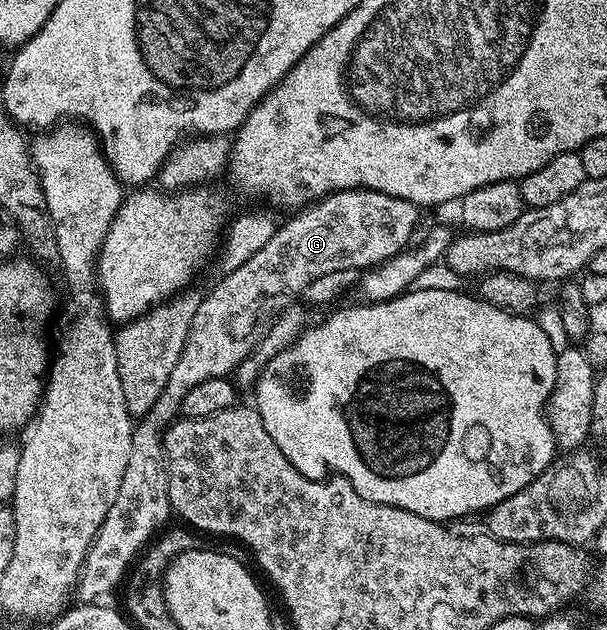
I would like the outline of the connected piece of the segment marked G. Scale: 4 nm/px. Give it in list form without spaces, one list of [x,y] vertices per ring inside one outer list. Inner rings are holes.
[[[368,187],[334,191],[331,195],[326,195],[323,199],[317,199],[309,203],[307,207],[297,210],[293,215],[296,215],[293,219],[288,219],[285,223],[283,220],[277,226],[274,237],[270,237],[270,241],[266,241],[266,245],[262,245],[262,249],[258,249],[258,253],[254,253],[250,261],[246,261],[246,265],[238,265],[238,269],[234,269],[229,275],[219,280],[221,283],[209,295],[205,294],[201,298],[198,313],[194,313],[194,321],[190,325],[190,333],[182,349],[182,357],[178,357],[178,365],[174,365],[174,373],[170,373],[170,381],[166,381],[166,389],[162,389],[158,401],[154,401],[152,408],[132,428],[130,461],[126,461],[126,473],[122,473],[122,485],[118,485],[118,497],[114,497],[114,505],[110,505],[110,513],[106,513],[86,553],[80,578],[76,581],[74,595],[75,598],[80,598],[77,600],[81,604],[95,604],[103,600],[100,598],[110,594],[116,586],[117,590],[125,582],[134,560],[145,550],[149,540],[165,526],[163,523],[167,521],[168,515],[173,514],[172,502],[168,496],[168,459],[164,455],[164,433],[181,414],[180,406],[182,401],[186,401],[186,393],[190,393],[194,385],[199,385],[202,381],[210,381],[210,377],[231,376],[239,364],[255,351],[261,336],[277,315],[303,296],[306,285],[310,285],[310,281],[318,277],[326,277],[326,273],[335,271],[367,269],[384,265],[387,259],[394,258],[404,246],[407,248],[411,244],[415,225],[422,219],[421,208],[409,199],[390,197],[386,193],[378,193]]]

